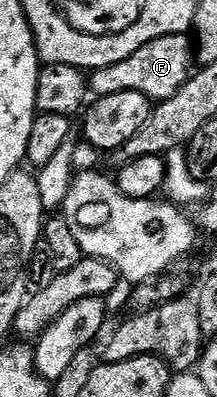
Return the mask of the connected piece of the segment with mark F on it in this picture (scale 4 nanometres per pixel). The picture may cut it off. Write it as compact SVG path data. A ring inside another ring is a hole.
M183 33L166 35L162 39L145 40L130 59L114 63L110 67L91 70L89 90L97 98L119 93L140 93L153 103L166 101L175 96L194 72L194 45Z

